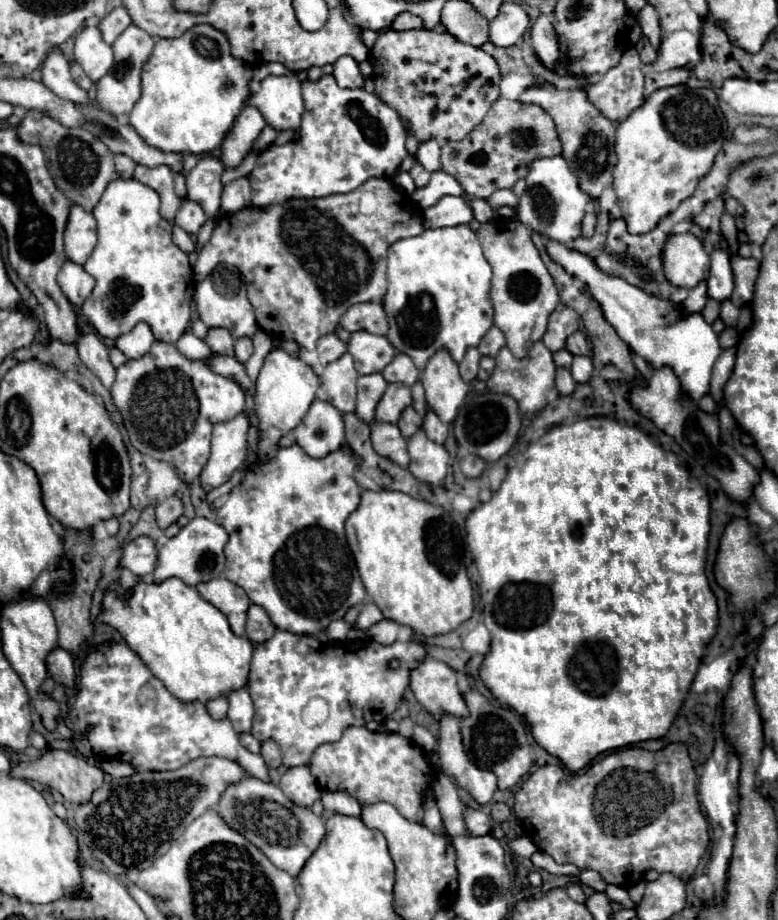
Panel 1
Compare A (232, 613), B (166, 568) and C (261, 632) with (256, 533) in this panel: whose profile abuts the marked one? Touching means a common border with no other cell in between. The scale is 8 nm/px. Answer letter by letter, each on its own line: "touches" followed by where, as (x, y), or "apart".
A: touches (239, 587)
B: touches (224, 545)
C: touches (266, 612)

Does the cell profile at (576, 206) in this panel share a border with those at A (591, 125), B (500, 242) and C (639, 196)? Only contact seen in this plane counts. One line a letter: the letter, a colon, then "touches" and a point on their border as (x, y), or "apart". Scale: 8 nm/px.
A: touches (577, 178)
B: touches (523, 224)
C: apart

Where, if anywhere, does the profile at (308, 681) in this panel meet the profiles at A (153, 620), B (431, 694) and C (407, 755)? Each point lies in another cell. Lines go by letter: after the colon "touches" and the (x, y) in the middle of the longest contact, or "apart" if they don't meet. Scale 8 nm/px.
A: touches (250, 665)
B: touches (411, 669)
C: touches (333, 741)

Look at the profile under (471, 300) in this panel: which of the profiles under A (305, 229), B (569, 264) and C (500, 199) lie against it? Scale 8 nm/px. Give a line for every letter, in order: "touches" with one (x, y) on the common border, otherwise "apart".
A: touches (386, 258)
B: apart
C: apart

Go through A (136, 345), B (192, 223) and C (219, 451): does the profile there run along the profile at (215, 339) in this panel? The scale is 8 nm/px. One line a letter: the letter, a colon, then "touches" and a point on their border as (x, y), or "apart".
A: apart
B: apart
C: apart

